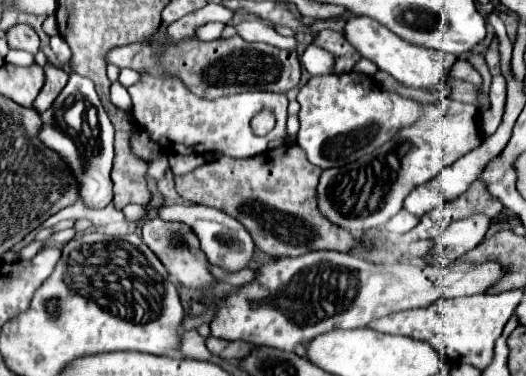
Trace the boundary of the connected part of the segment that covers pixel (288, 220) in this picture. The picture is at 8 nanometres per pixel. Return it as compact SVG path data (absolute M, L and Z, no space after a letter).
M284 143L250 159L220 157L200 165L196 171L176 177L176 191L190 203L208 205L240 221L252 235L256 247L270 257L296 257L316 249L334 249L350 253L358 239L342 227L328 223L318 209L316 187L322 169L308 163L298 143Z

